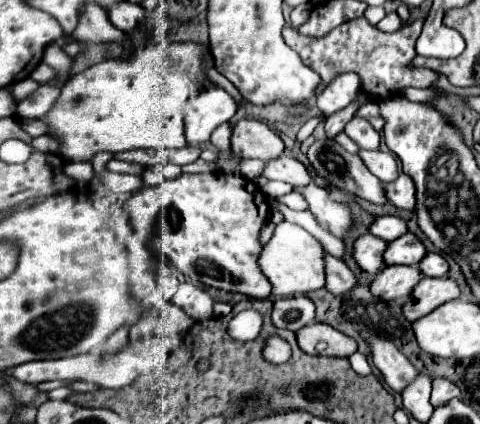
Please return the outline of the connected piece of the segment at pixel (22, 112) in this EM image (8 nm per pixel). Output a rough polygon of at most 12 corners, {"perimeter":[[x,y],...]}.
{"perimeter":[[42,84],[18,102],[18,116],[42,118],[56,102],[58,86]]}

